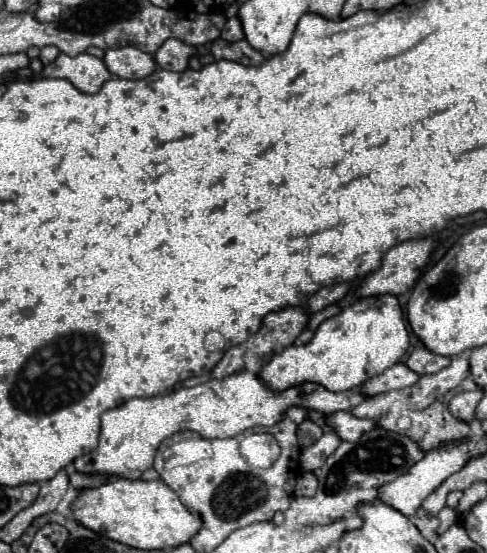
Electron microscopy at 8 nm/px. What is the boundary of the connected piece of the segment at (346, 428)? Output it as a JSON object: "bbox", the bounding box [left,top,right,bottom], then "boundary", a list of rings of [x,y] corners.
{"bbox":[328,411,376,441],"boundary":[[[338,411],[328,417],[328,425],[334,427],[342,441],[358,441],[364,433],[376,427],[376,419],[358,419],[348,411]]]}

